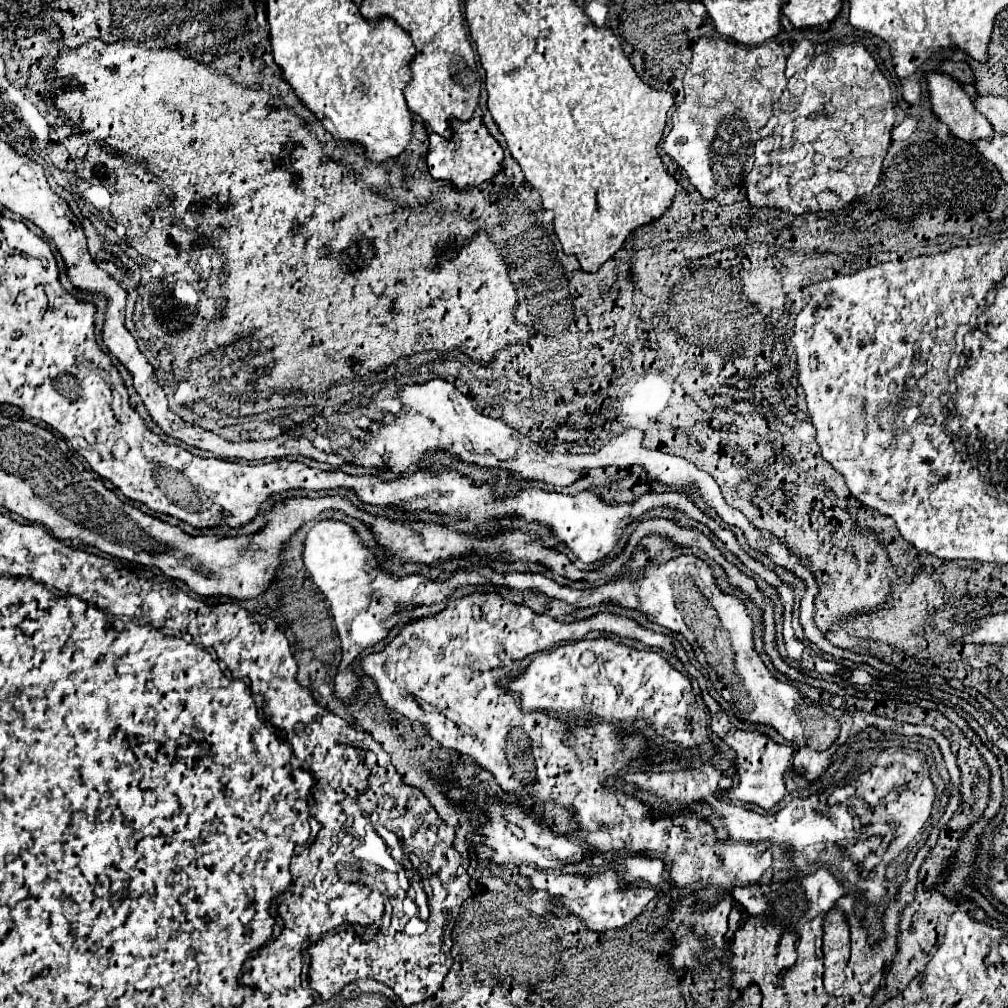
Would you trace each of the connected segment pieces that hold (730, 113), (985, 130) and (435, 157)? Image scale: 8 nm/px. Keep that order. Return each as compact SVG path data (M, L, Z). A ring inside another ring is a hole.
M699 38L693 48L689 70L683 78L685 100L673 112L673 128L663 138L663 152L669 154L679 168L685 170L689 182L705 200L717 200L721 206L733 206L745 198L743 184L753 168L753 148L759 140L759 128L767 124L773 104L779 100L787 78L785 78L785 56L783 48L775 40L767 40L761 46L739 46L719 38Z
M937 72L927 74L927 84L933 112L949 126L953 136L973 144L979 140L991 140L991 124L979 110L975 110L973 100L961 84L957 84L951 76Z
M473 118L469 122L451 122L453 138L445 140L437 134L429 134L429 152L427 152L427 166L429 174L435 180L447 180L457 190L469 190L485 180L491 180L501 172L503 162L503 148L497 140L487 132L481 118Z

